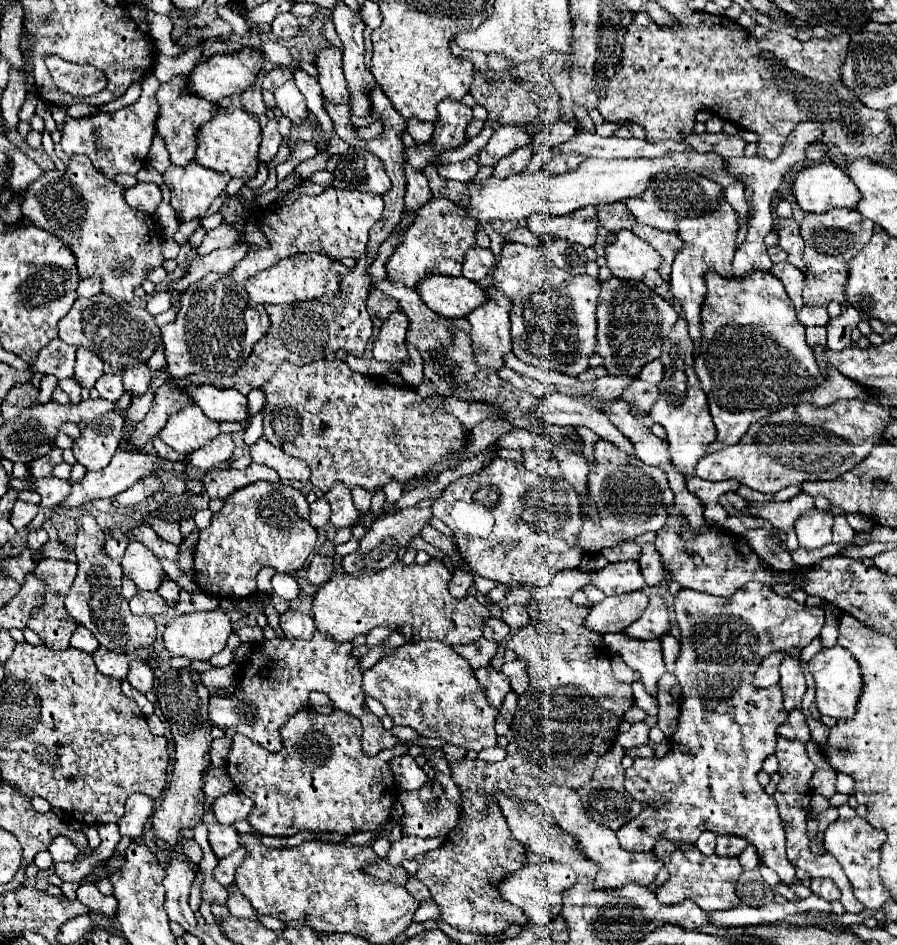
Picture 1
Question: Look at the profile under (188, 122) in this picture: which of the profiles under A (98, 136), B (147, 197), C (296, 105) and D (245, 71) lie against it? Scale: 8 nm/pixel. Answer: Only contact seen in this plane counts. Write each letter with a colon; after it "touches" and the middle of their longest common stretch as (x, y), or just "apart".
A: touches (158, 109)
B: apart
C: apart
D: touches (196, 95)

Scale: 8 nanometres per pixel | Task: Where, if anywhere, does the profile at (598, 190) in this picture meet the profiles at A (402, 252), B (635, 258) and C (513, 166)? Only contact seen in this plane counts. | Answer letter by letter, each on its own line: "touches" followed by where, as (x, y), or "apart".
A: touches (468, 215)
B: apart
C: touches (508, 176)

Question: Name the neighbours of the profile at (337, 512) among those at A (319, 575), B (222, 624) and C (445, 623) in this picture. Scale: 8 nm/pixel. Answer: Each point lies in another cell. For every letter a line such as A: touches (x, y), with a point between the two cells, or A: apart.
A: apart
B: apart
C: apart

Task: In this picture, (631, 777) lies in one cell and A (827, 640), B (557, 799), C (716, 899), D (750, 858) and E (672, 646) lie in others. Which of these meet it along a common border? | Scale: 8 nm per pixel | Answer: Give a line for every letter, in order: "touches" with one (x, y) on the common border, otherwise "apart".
A: touches (825, 621)
B: touches (627, 849)
C: touches (671, 843)
D: touches (756, 852)
E: touches (678, 654)

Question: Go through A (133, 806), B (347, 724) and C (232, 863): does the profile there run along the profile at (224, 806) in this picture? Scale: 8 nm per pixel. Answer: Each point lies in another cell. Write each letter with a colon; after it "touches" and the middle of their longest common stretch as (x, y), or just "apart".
A: apart
B: touches (248, 797)
C: apart

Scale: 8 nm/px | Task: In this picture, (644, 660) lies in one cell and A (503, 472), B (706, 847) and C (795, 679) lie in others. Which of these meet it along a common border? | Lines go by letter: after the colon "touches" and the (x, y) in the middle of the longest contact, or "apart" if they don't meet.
A: apart
B: apart
C: apart

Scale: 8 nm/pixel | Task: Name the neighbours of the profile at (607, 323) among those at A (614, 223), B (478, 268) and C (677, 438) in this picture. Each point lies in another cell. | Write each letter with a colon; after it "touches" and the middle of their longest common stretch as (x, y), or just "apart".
A: apart
B: apart
C: touches (666, 337)

